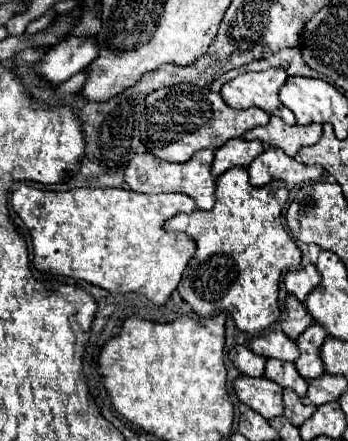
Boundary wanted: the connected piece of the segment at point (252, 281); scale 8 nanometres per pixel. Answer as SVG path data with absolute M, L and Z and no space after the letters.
M231 168L217 178L215 206L211 210L193 210L191 214L179 214L163 224L165 230L185 232L197 244L197 250L189 260L183 278L177 286L181 298L191 306L195 314L213 316L219 312L227 312L229 316L233 316L235 326L249 334L257 334L279 320L281 316L277 304L279 278L283 272L297 268L301 264L301 250L297 248L295 240L281 224L281 210L287 198L289 198L289 190L283 182L269 182L257 188L249 184L249 176L245 168Z

